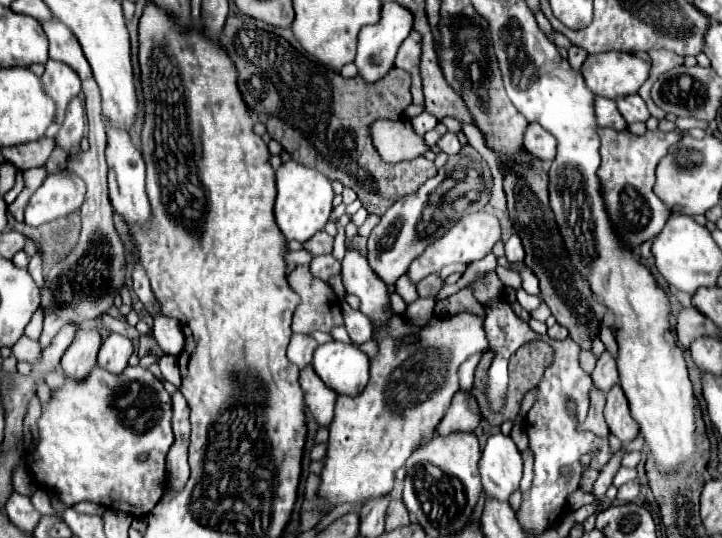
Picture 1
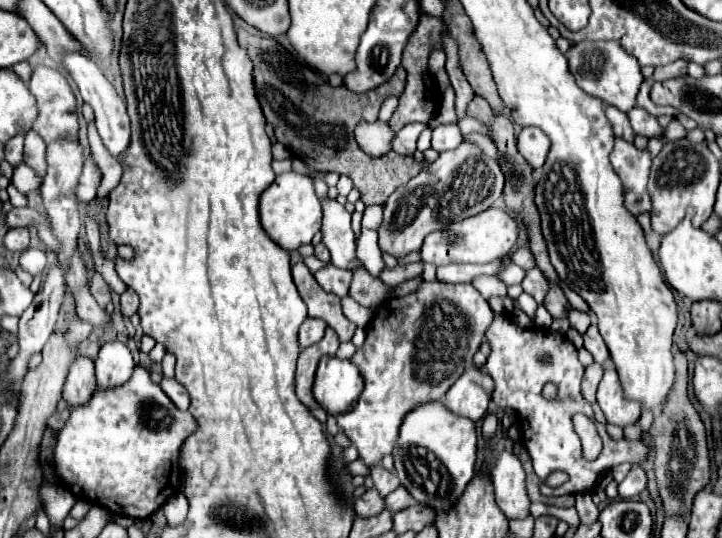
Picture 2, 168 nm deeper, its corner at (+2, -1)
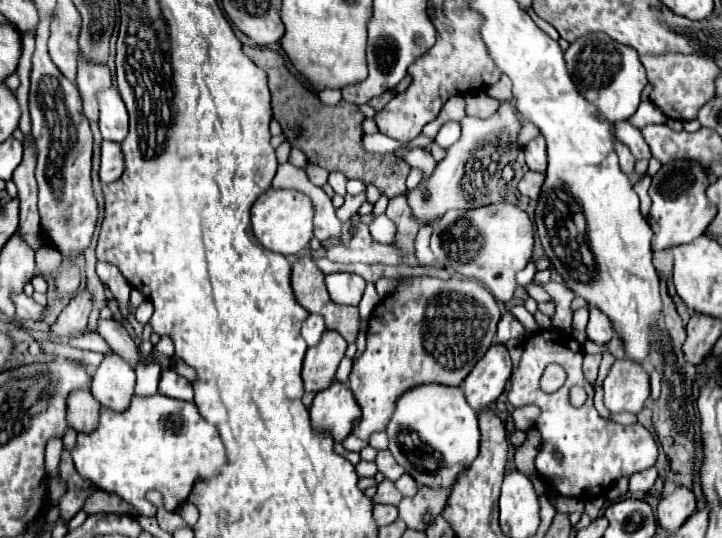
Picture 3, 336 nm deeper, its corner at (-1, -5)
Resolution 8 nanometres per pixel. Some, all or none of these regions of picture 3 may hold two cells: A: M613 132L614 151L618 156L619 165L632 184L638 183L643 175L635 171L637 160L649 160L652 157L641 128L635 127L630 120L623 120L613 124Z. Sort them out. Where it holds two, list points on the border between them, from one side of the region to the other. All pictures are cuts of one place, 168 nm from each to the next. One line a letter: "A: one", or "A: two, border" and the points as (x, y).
A: two, border (615, 140), (624, 143), (637, 159)

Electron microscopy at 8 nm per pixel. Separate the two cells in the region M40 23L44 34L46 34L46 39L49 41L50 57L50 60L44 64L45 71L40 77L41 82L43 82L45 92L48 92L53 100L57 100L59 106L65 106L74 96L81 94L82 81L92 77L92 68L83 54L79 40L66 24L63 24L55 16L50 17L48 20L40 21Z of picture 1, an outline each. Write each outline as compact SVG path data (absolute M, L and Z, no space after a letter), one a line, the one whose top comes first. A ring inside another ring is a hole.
M55 16L40 23L49 41L50 59L68 64L76 70L80 81L92 77L92 68L83 54L79 40L73 35L71 29Z
M50 59L44 66L41 82L45 92L48 92L53 100L57 100L59 106L65 106L74 96L81 94L82 81L76 70L55 59Z

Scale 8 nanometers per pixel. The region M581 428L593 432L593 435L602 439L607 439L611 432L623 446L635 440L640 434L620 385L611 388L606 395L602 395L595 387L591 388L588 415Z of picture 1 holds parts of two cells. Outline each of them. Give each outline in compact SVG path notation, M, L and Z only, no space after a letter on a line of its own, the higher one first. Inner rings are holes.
M620 385L611 388L606 394L604 416L609 431L623 443L623 446L639 436L638 424L631 417L627 397Z
M595 387L591 388L590 401L588 407L588 415L581 425L582 429L593 432L602 439L607 439L610 434L607 421L604 416L604 408L606 403L606 395L598 392Z

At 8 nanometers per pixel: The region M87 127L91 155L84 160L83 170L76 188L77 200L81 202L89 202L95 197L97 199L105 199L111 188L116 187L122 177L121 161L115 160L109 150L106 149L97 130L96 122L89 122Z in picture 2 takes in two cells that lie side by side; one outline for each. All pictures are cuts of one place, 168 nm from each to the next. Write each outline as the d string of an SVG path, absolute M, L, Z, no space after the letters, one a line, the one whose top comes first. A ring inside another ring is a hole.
M91 121L88 127L88 142L90 145L91 155L95 162L99 164L102 171L102 181L99 186L97 199L105 199L108 196L111 188L119 184L122 177L121 161L115 160L114 157L106 149L97 130L96 122Z
M93 157L84 160L84 166L76 188L78 201L91 201L98 195L100 183L102 181L102 171L99 164Z

